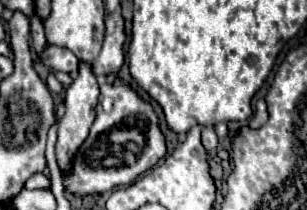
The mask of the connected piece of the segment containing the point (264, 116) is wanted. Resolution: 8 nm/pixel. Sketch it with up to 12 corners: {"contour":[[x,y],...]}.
{"contour":[[258,100],[248,128],[260,128],[268,120],[264,100]]}

